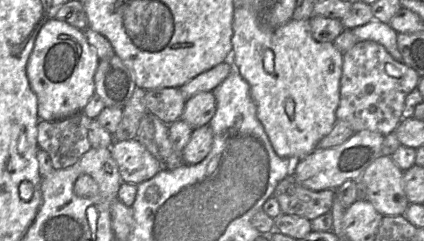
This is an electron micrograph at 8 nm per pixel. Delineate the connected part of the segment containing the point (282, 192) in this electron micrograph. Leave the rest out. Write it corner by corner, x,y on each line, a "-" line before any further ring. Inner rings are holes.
290,173
279,182
273,196
283,214
296,215
311,221
331,211
334,193
335,190
332,189
320,191
307,189

